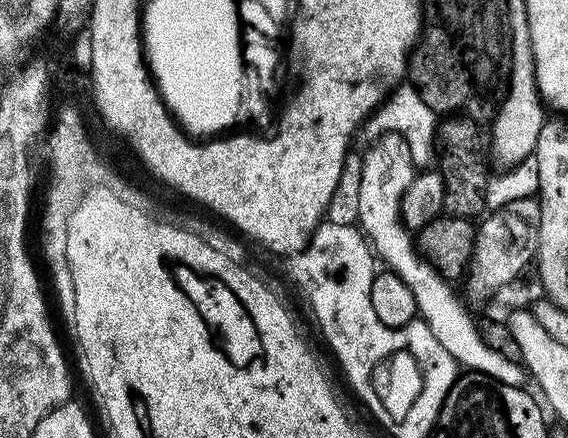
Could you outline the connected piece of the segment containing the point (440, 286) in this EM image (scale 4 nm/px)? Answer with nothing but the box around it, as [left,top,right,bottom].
[358,133,528,388]

